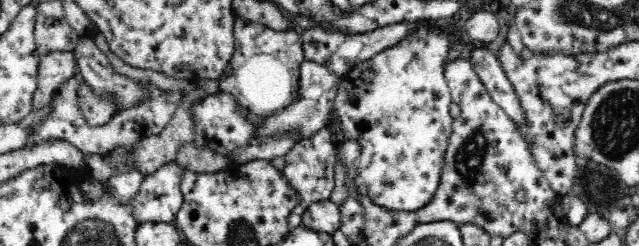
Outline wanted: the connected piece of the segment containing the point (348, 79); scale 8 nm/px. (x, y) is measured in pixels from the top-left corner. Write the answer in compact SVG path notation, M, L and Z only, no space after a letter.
M417 20L417 29L411 30L402 40L387 46L383 51L371 56L371 59L363 60L355 64L347 73L340 76L339 85L336 87L336 96L332 107L332 120L328 122L328 126L338 129L345 139L353 139L360 145L360 156L354 172L352 180L358 188L358 193L363 197L367 197L377 206L383 206L385 210L393 210L400 212L417 211L431 203L439 183L441 183L441 171L443 171L443 163L445 163L445 155L450 143L450 135L452 132L453 117L449 114L451 109L449 105L453 102L451 92L445 79L445 67L447 59L449 59L449 39L445 35L445 31L441 29L436 20Z

